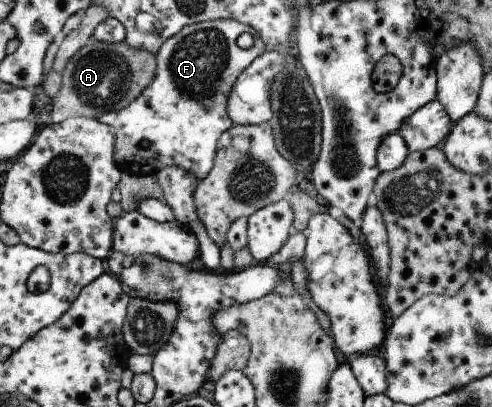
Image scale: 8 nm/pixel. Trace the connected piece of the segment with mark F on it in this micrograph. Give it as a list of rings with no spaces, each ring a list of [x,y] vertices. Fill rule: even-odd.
[[[231,19],[191,24],[169,36],[154,55],[155,75],[141,90],[141,94],[121,111],[96,118],[98,122],[113,128],[113,161],[119,171],[135,176],[152,175],[161,166],[179,166],[185,172],[193,174],[197,180],[203,180],[211,171],[219,136],[232,126],[226,114],[228,92],[237,76],[251,64],[253,58],[257,58],[266,49],[263,42],[256,38],[251,27]],[[242,33],[247,33],[253,38],[253,44],[247,49],[239,48],[235,44],[236,38]]]

